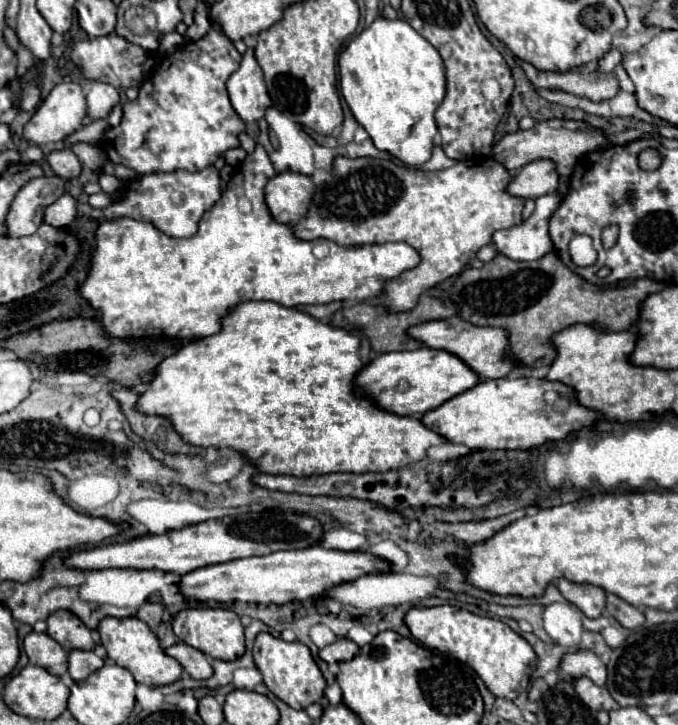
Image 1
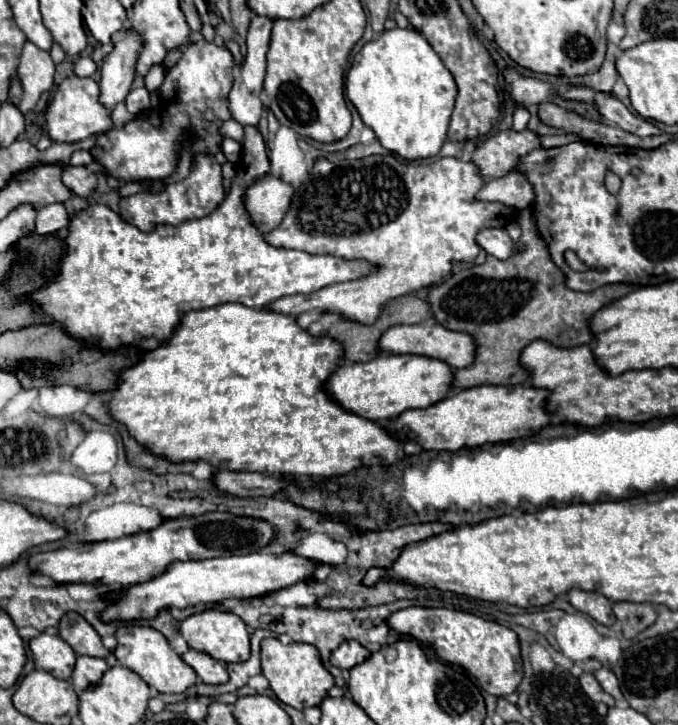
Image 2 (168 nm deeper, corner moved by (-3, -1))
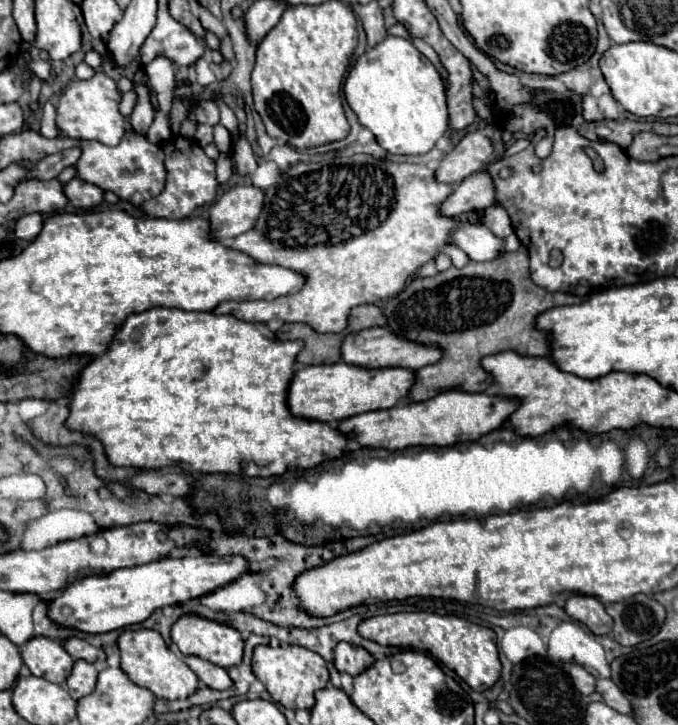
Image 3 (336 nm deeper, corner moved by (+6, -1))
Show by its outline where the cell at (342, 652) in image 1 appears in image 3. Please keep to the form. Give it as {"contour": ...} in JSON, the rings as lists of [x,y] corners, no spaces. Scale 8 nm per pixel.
{"contour":[[[338,643],[338,647],[334,649],[334,665],[340,673],[348,673],[356,677],[362,671],[366,671],[372,663],[374,657],[362,647],[354,647],[350,643]]]}

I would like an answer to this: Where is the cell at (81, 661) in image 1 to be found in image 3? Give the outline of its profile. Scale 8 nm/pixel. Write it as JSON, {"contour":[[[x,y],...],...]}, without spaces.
{"contour":[[[76,661],[72,673],[70,673],[68,681],[66,681],[70,697],[78,701],[78,699],[90,695],[94,691],[96,677],[98,677],[98,671],[96,671],[96,667],[92,663],[88,663],[88,661]]]}

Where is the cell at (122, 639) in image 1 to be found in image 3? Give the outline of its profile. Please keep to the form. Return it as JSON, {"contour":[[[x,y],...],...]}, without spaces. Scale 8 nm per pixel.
{"contour":[[[138,629],[138,631],[124,631],[118,639],[120,655],[122,655],[122,671],[140,687],[150,689],[156,697],[162,699],[186,699],[198,689],[196,673],[184,663],[184,659],[176,657],[164,643],[158,631],[152,629]]]}

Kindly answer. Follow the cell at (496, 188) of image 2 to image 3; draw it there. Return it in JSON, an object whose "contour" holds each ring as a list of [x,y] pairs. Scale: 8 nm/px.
{"contour":[[[486,171],[466,177],[438,207],[444,217],[458,217],[468,211],[484,211],[496,203],[494,185]]]}

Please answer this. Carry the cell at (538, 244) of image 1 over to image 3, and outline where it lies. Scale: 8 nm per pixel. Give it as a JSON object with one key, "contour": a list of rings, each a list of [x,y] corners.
{"contour":[[[466,223],[464,227],[454,229],[450,243],[460,247],[472,261],[492,261],[504,253],[504,241],[484,225]]]}

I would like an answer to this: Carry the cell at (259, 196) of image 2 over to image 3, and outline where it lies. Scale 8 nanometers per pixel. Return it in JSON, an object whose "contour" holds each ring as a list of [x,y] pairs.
{"contour":[[[236,185],[210,205],[208,223],[214,241],[234,239],[254,227],[264,203],[264,193],[252,185]]]}

